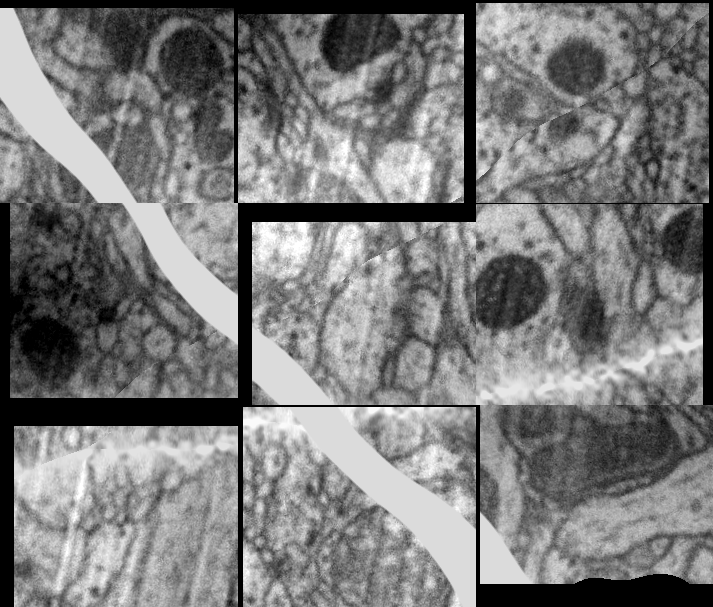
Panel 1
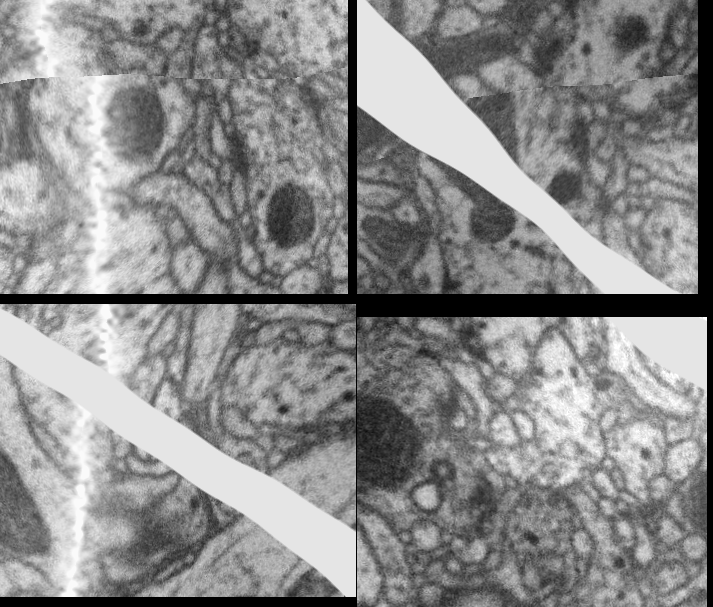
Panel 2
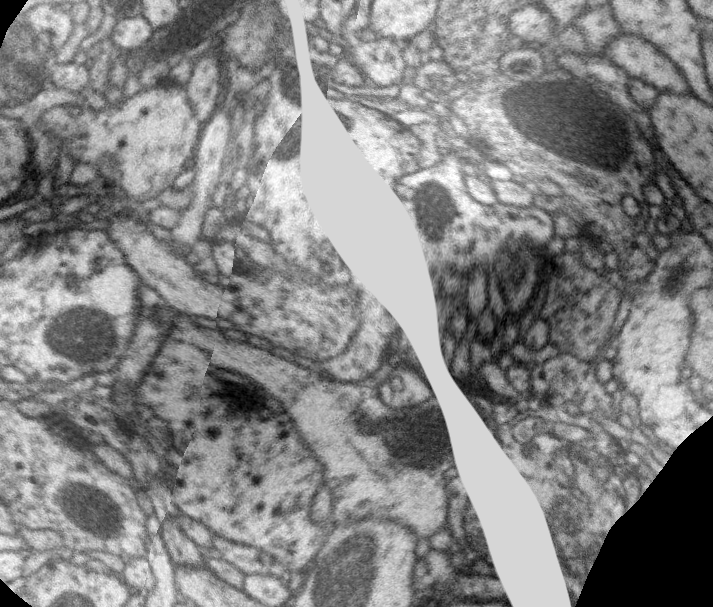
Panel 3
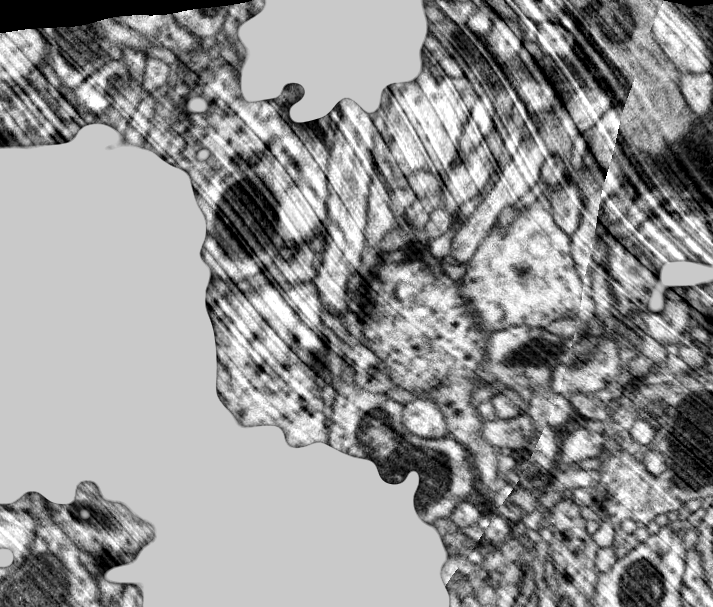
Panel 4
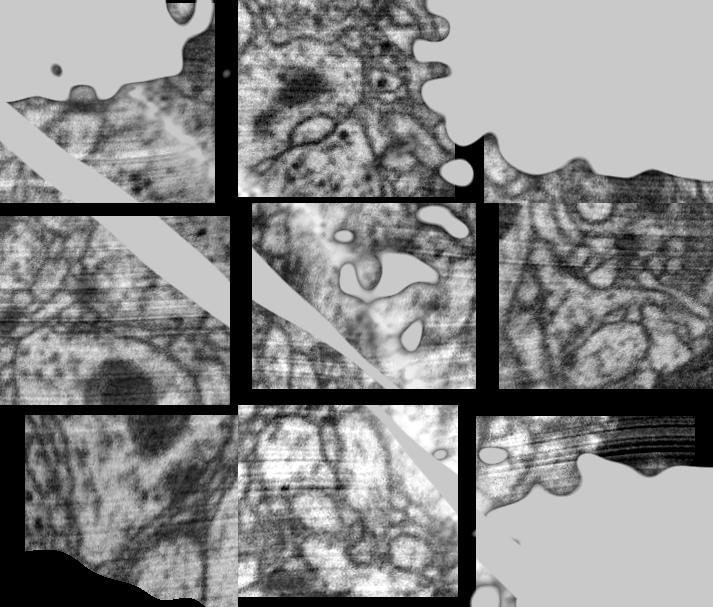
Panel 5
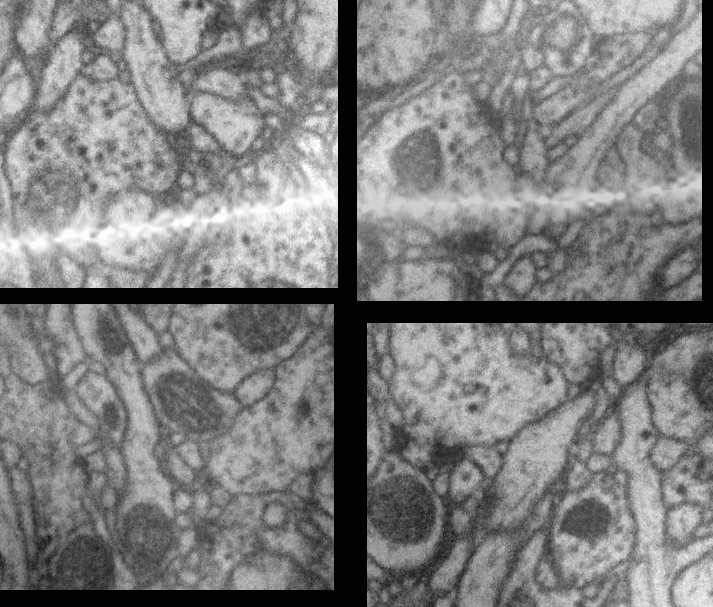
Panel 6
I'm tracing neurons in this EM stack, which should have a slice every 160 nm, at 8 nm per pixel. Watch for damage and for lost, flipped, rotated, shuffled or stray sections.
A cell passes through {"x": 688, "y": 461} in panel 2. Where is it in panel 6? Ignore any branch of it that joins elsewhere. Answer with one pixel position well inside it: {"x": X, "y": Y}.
{"x": 253, "y": 389}

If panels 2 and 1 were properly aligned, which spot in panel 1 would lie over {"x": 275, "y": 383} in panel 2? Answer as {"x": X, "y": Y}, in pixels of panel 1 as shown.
{"x": 695, "y": 397}

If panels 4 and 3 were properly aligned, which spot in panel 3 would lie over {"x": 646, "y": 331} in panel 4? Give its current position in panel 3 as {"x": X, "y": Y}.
{"x": 428, "y": 94}

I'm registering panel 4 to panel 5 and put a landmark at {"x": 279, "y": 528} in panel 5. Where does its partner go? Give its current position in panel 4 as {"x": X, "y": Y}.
{"x": 447, "y": 55}

